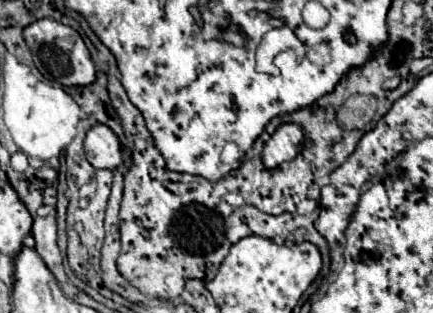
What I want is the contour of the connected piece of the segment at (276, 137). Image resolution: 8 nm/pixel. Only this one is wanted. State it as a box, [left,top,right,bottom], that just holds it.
[261,124,303,168]

